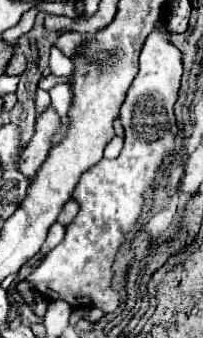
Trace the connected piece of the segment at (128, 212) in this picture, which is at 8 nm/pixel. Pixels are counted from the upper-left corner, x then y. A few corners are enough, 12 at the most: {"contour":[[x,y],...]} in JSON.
{"contour":[[154,30],[120,108],[124,148],[24,280],[114,312],[112,262],[166,156],[182,54]]}

